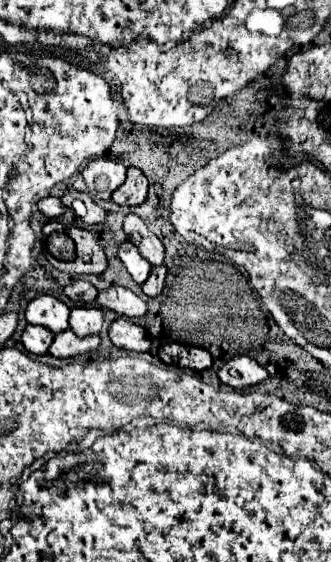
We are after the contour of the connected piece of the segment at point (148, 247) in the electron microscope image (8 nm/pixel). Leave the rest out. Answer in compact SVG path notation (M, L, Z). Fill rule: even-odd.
M127 214L125 222L123 222L123 232L127 234L129 242L133 242L139 248L139 254L151 264L151 266L161 266L163 258L165 258L165 248L161 244L161 240L145 226L145 222L135 216L135 214Z

